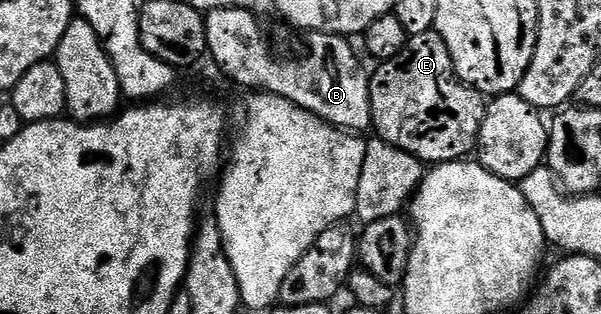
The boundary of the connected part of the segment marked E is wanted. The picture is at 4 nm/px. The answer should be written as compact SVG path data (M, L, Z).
M433 30L426 34L410 36L399 54L383 61L377 68L380 69L371 73L368 85L372 128L379 139L432 166L444 164L447 160L465 159L469 155L468 151L477 147L486 111L485 93L463 84L458 79L456 71L452 68L450 50L446 50L446 42L442 42L437 32Z

